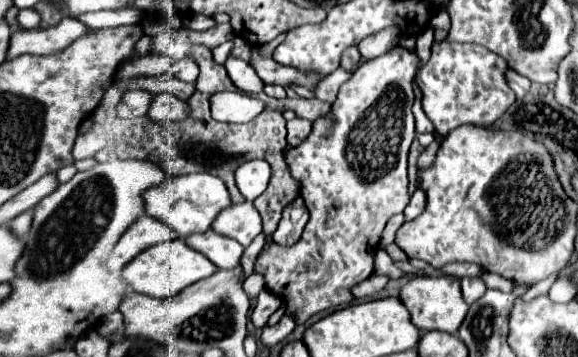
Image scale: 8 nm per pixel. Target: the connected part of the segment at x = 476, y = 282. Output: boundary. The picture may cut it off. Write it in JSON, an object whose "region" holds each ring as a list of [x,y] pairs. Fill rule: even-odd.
{"region":[[[463,277],[461,279],[461,289],[463,289],[463,299],[469,305],[475,303],[487,291],[487,287],[485,287],[485,283],[483,283],[481,277]]]}

